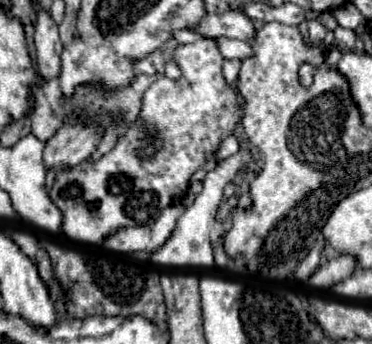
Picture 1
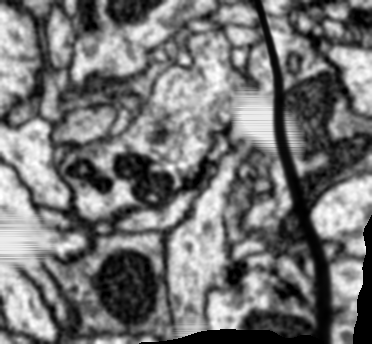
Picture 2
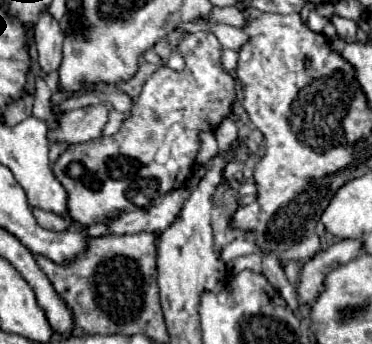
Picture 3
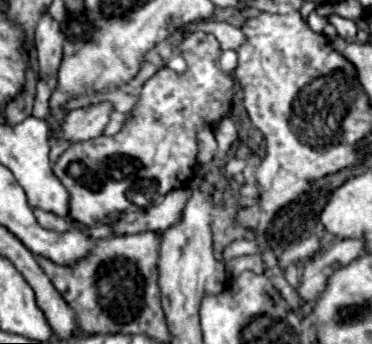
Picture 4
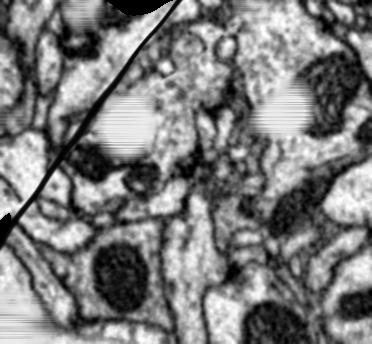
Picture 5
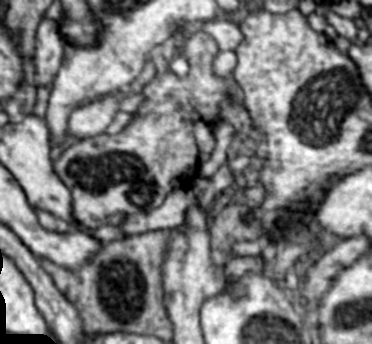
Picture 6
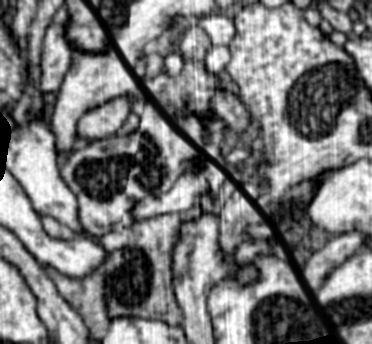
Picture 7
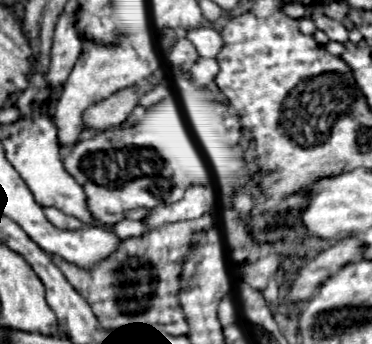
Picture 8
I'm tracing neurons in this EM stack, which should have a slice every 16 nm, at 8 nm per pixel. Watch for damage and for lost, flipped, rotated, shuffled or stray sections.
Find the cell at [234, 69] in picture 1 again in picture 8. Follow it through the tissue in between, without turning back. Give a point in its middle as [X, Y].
[204, 71]

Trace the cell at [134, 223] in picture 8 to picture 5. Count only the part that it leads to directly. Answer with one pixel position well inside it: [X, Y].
[106, 220]

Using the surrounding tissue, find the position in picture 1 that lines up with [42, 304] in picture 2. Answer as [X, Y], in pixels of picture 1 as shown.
[38, 283]

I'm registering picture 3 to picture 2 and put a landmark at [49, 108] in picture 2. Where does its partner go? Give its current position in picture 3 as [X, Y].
[42, 109]

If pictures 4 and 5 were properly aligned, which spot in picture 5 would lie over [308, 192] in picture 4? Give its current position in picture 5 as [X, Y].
[309, 180]

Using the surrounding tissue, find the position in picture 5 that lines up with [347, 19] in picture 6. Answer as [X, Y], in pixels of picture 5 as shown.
[345, 4]

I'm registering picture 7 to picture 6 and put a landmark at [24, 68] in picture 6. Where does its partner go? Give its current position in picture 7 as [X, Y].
[31, 73]

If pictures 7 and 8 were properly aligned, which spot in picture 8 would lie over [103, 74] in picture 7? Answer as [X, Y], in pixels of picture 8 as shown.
[111, 64]

